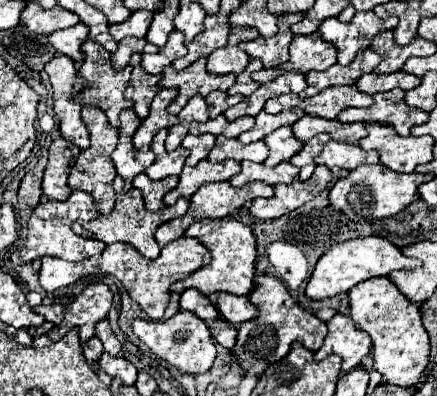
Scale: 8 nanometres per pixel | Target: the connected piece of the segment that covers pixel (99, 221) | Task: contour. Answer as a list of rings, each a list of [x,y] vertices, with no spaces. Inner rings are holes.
[[[117,175],[113,181],[113,189],[119,196],[117,196],[117,204],[115,204],[113,212],[109,212],[107,216],[101,214],[99,218],[95,218],[88,222],[77,220],[71,225],[71,228],[77,235],[95,238],[95,240],[101,240],[101,242],[105,242],[105,244],[129,242],[129,244],[135,246],[147,260],[155,260],[155,258],[159,256],[159,252],[161,252],[161,248],[159,248],[159,244],[157,244],[157,240],[155,240],[155,230],[157,230],[163,222],[169,222],[169,220],[173,220],[173,218],[183,216],[183,214],[187,212],[187,208],[189,208],[189,200],[179,198],[173,206],[165,206],[165,208],[161,208],[161,210],[151,212],[151,210],[147,210],[145,204],[143,204],[141,190],[131,188],[129,192],[120,194],[123,187],[124,181]]]

